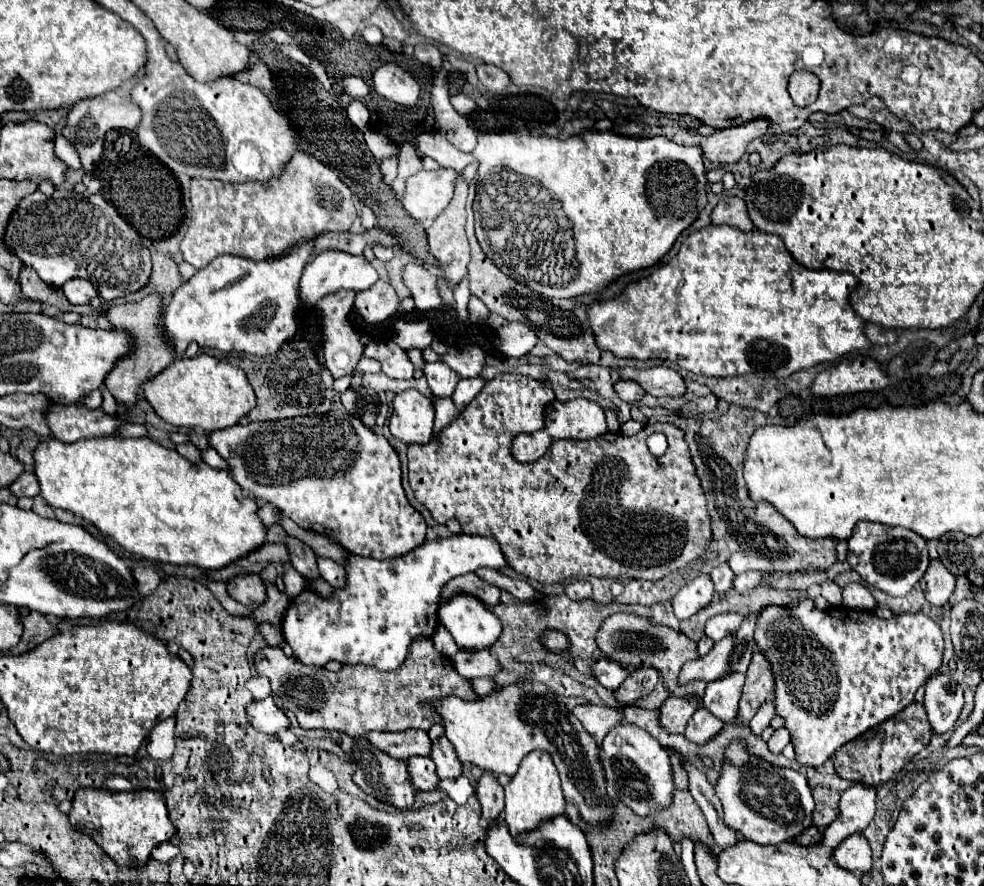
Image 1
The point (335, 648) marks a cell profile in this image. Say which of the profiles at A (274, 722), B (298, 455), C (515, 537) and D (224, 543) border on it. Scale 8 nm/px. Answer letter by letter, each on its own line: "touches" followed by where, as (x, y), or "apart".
A: apart
B: touches (386, 559)
C: touches (492, 538)
D: apart

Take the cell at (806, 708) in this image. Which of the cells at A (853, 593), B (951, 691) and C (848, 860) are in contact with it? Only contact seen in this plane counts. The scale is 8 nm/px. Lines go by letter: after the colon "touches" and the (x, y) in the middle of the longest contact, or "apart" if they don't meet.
A: touches (856, 610)
B: touches (929, 678)
C: apart

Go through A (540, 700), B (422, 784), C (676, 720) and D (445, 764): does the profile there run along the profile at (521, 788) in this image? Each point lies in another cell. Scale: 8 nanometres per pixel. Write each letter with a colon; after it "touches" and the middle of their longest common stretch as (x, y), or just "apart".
A: touches (554, 764)
B: apart
C: apart
D: apart

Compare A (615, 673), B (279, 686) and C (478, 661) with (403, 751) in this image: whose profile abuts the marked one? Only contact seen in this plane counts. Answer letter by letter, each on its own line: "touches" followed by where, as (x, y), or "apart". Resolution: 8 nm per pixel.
A: apart
B: touches (396, 731)
C: apart

